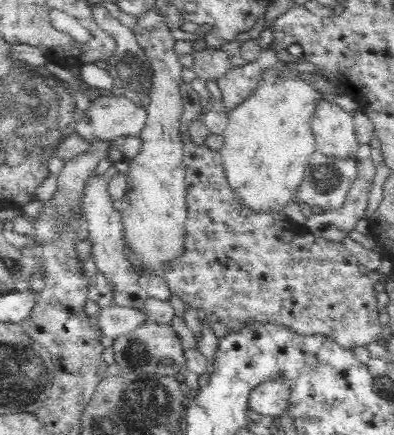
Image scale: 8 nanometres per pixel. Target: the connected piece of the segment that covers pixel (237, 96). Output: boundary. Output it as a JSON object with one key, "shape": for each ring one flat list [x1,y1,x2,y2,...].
{"shape":[[271,47,262,50,260,54,261,56,255,62,237,64,231,67,229,72,225,72,225,76,221,75,217,78,221,96,223,96,222,103,228,109,237,108,245,98,249,98,249,94,257,90,261,72,265,68,281,64]]}

